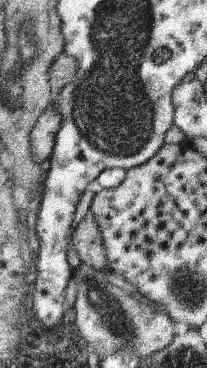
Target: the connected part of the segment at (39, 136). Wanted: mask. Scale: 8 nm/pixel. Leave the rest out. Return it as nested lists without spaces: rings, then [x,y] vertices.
[[[52,104],[41,116],[36,128],[33,129],[32,150],[34,150],[34,158],[38,164],[53,158],[56,138],[58,138],[58,132],[62,128],[62,122],[64,122],[62,114],[58,114]]]

